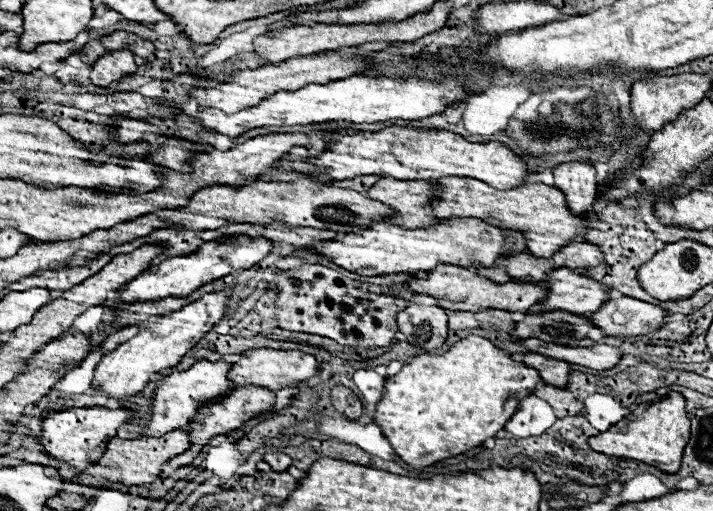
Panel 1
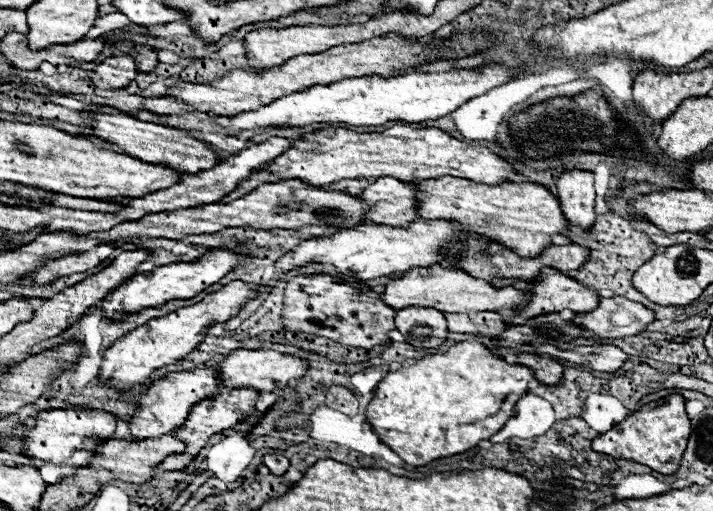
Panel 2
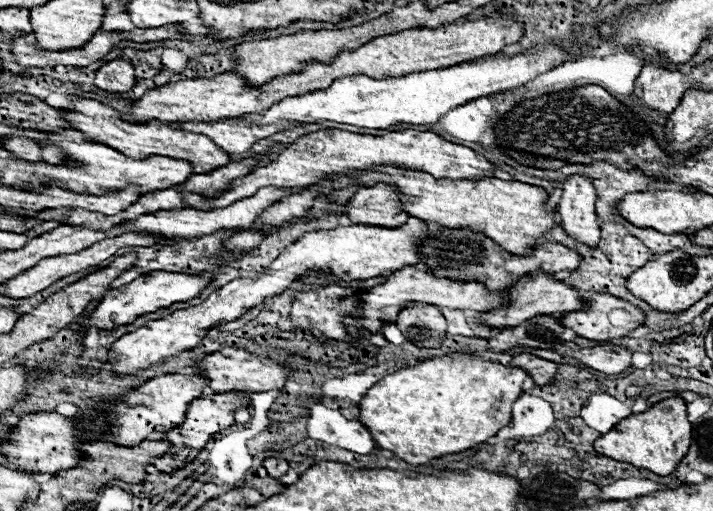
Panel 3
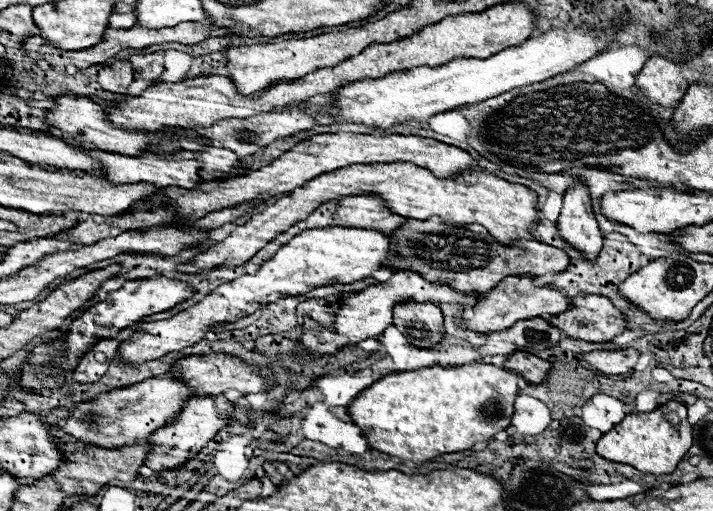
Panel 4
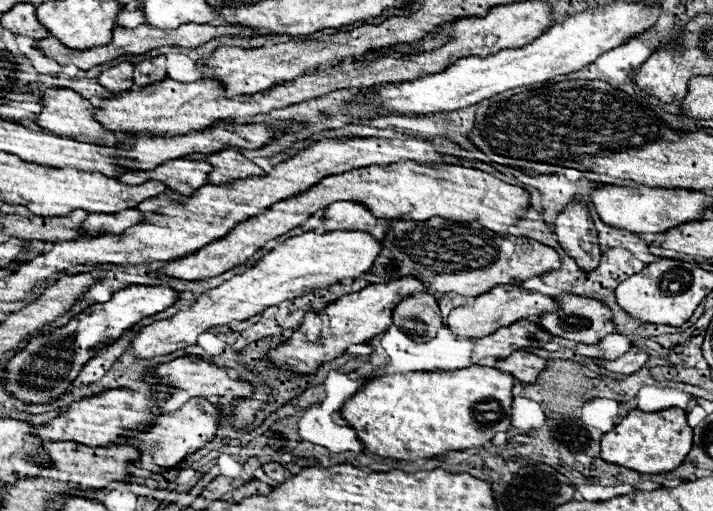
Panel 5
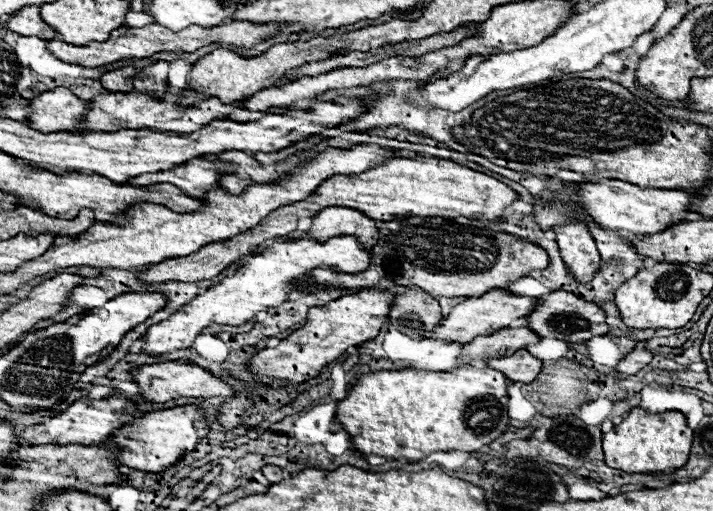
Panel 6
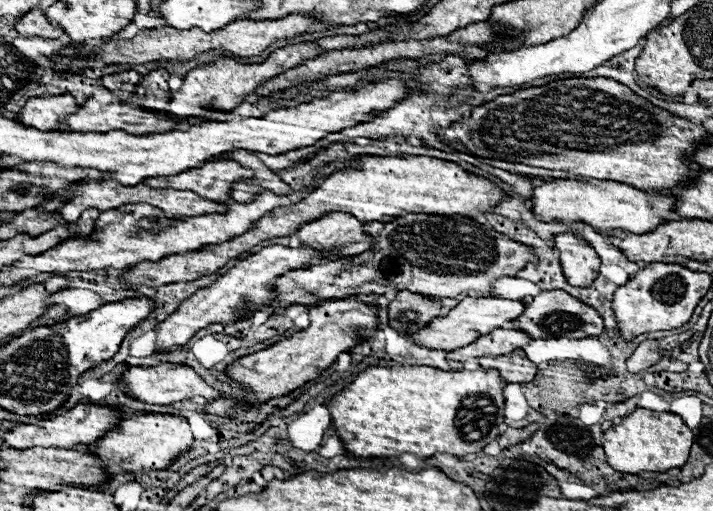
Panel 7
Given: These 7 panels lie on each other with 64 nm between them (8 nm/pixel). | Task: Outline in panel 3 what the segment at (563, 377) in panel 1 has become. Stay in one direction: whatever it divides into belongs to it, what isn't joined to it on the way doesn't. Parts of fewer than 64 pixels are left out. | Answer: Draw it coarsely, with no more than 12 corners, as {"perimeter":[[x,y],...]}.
{"perimeter":[[516,354],[510,366],[522,368],[536,384],[552,382],[556,364],[534,354]]}

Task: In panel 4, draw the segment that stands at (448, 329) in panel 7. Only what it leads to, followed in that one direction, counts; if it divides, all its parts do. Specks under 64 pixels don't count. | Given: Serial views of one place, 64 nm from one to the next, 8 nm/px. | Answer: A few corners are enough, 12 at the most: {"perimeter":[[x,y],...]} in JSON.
{"perimeter":[[508,276],[460,316],[478,334],[552,316],[568,296]]}

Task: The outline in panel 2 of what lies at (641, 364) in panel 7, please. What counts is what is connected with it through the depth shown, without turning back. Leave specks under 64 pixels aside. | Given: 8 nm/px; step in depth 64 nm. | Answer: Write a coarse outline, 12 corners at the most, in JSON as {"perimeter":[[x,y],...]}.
{"perimeter":[[532,344],[558,360],[616,372],[630,358],[618,346],[576,346],[558,350],[550,344]]}

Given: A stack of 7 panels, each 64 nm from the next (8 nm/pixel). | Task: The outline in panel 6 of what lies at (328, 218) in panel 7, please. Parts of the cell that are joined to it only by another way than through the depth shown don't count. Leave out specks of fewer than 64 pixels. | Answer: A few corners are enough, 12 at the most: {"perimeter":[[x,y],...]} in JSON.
{"perimeter":[[324,208],[306,236],[326,242],[354,236],[360,246],[376,244],[378,228],[352,208]]}

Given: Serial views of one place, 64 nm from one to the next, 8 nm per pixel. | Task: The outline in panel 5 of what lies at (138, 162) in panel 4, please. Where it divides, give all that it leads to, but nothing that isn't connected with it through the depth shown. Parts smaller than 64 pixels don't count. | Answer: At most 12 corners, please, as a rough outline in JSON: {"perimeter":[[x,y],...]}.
{"perimeter":[[170,160],[148,172],[124,172],[132,186],[158,180],[184,196],[210,184],[208,162]]}

